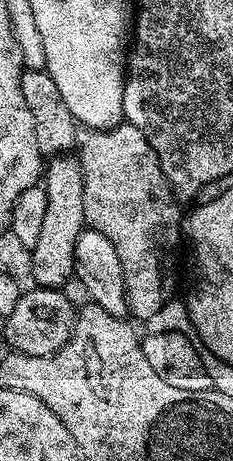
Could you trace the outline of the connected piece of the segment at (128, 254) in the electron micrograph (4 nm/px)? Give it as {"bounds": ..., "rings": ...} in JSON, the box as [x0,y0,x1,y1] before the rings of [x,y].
{"bounds":[77,121,181,320],"rings":[[[122,121],[119,125],[109,128],[108,130],[93,130],[86,135],[88,138],[82,139],[81,145],[77,150],[79,167],[83,173],[83,183],[85,184],[85,223],[92,230],[99,230],[101,236],[109,239],[109,244],[113,244],[117,257],[121,259],[121,272],[125,276],[125,292],[127,293],[127,309],[132,319],[139,318],[145,320],[149,316],[153,316],[153,312],[157,312],[157,308],[161,308],[166,302],[172,301],[176,297],[175,294],[175,249],[181,246],[181,213],[179,214],[180,203],[177,201],[177,195],[167,182],[167,177],[163,175],[161,164],[157,160],[157,152],[153,152],[153,148],[149,144],[149,140],[145,140],[145,132],[141,132],[141,128],[137,128],[132,122]]]}

